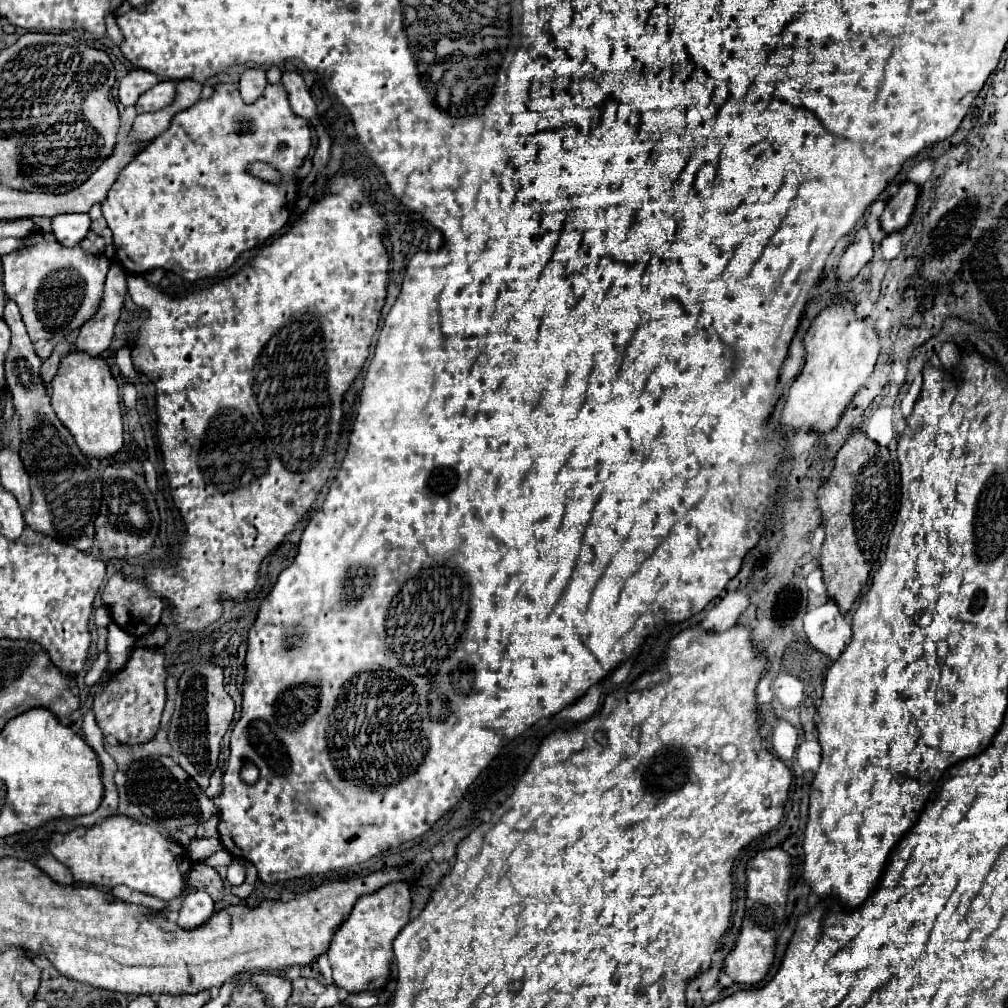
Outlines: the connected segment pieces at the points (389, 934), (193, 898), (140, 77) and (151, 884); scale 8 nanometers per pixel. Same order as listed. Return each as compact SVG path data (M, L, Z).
M404 881L388 883L376 893L362 895L356 901L350 917L334 933L328 949L334 983L346 989L348 993L384 989L390 981L390 967L394 961L392 941L410 921L410 911L412 911L410 885Z
M196 891L188 897L184 897L180 911L178 911L178 925L186 929L194 929L202 925L210 915L214 913L214 901L206 891Z
M134 69L130 71L122 81L120 81L120 93L118 93L118 99L124 107L128 105L134 105L138 101L138 97L152 89L154 85L158 83L158 77L150 71L142 71L142 69Z
M126 815L108 817L90 829L78 827L70 833L56 833L50 841L50 851L72 871L76 883L100 889L128 885L130 889L154 895L162 901L170 901L182 893L192 865L182 845L174 843L154 827L132 821Z

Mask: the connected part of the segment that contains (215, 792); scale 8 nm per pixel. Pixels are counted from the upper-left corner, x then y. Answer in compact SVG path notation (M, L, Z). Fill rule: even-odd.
M220 769L214 771L214 775L212 775L212 779L210 779L210 785L208 785L206 793L210 793L210 797L222 795L222 771L220 771Z

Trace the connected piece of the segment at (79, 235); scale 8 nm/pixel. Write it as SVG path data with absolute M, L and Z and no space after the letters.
M68 213L68 215L58 215L52 219L52 233L58 239L58 243L66 247L74 247L80 243L90 231L90 217Z

